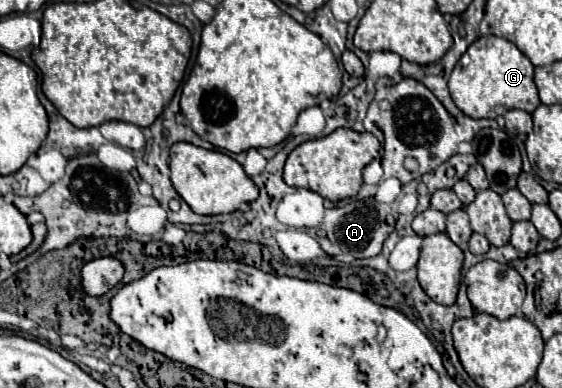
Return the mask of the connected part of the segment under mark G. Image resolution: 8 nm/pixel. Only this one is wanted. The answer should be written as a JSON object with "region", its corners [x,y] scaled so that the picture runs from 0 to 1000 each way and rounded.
{"region":[[[854,93],[833,119],[801,191],[797,227],[808,268],[836,304],[886,304],[911,278],[950,289],[961,268],[947,160],[911,108],[886,93]]]}

